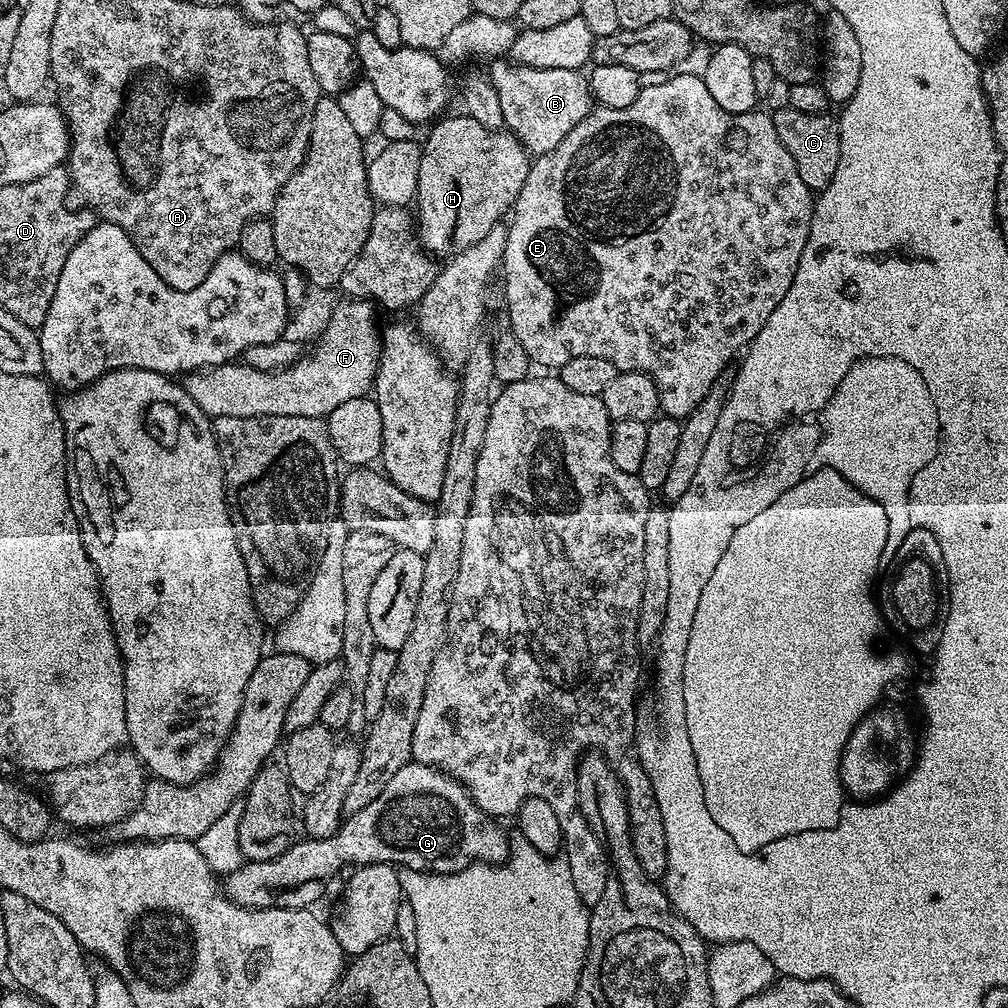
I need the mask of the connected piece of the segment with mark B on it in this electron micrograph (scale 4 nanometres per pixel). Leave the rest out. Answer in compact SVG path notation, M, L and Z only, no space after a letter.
M504 58L493 59L491 64L490 81L501 102L504 128L515 135L520 146L533 157L554 150L554 146L558 146L558 142L562 142L594 107L592 87L583 71L528 68Z

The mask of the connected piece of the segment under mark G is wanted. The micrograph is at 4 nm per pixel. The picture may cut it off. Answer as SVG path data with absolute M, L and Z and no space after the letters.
M409 762L386 782L386 790L382 790L370 806L351 813L333 836L321 840L300 838L278 858L241 863L241 868L234 869L225 880L223 877L222 891L240 908L308 908L323 894L324 883L338 875L347 864L391 864L397 869L438 874L457 872L477 862L498 865L508 859L510 836L496 824L499 823L472 801L472 795L453 776L428 764Z

